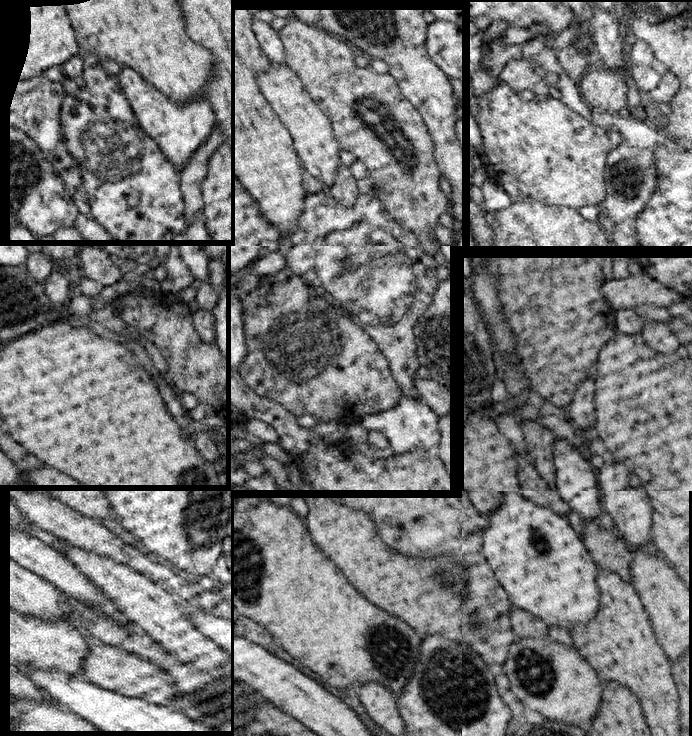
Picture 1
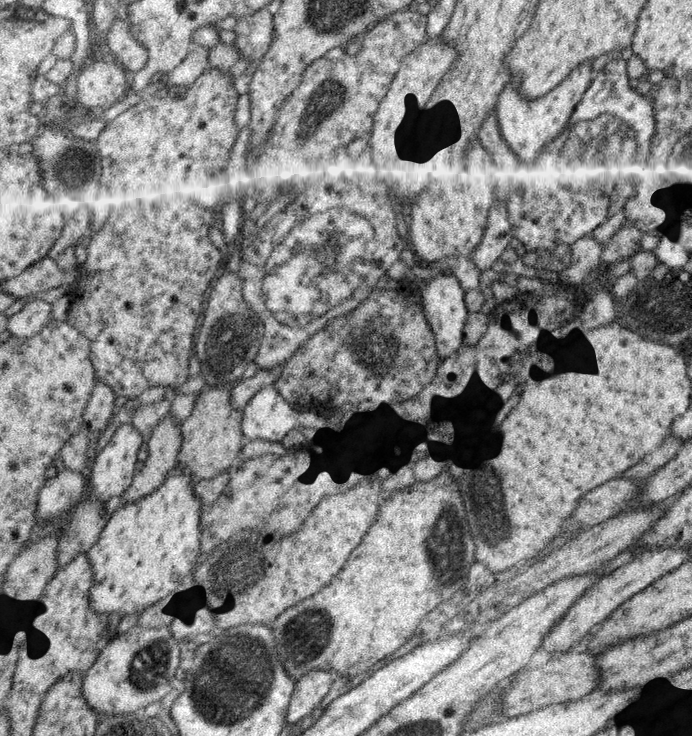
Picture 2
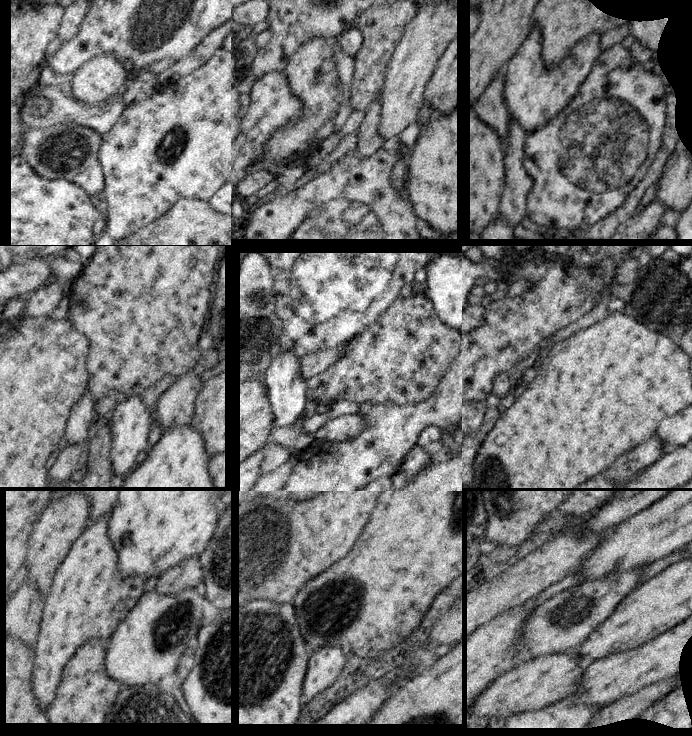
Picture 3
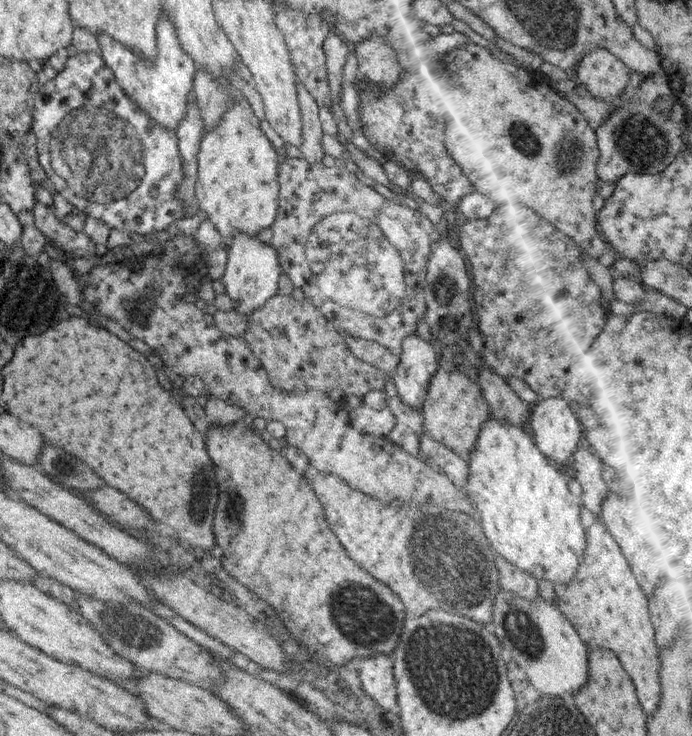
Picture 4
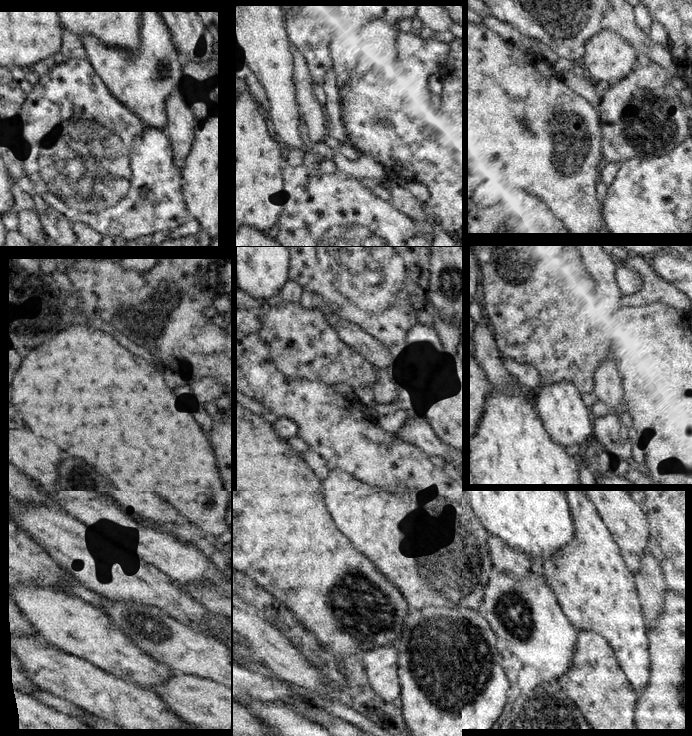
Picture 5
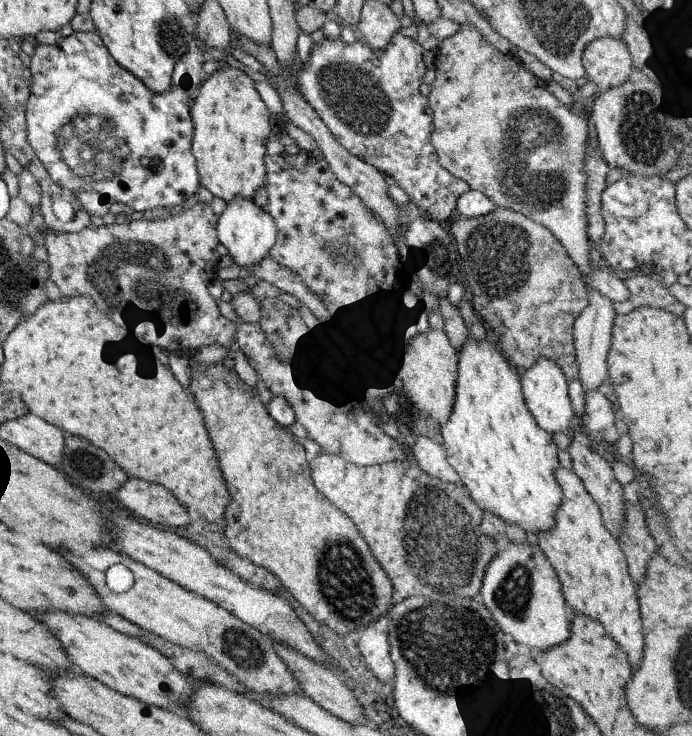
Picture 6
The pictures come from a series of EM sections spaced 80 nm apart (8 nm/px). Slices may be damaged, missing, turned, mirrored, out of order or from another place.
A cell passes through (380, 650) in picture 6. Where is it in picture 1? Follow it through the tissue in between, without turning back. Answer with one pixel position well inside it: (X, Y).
(380, 704)

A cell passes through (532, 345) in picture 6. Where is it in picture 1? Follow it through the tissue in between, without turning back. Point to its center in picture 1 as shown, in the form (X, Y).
(549, 277)

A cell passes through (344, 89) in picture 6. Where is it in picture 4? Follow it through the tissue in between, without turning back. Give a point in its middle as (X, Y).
(403, 123)

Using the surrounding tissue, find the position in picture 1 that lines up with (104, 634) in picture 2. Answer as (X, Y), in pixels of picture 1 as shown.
(577, 633)

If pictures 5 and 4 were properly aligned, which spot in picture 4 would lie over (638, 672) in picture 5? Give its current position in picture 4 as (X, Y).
(644, 679)

